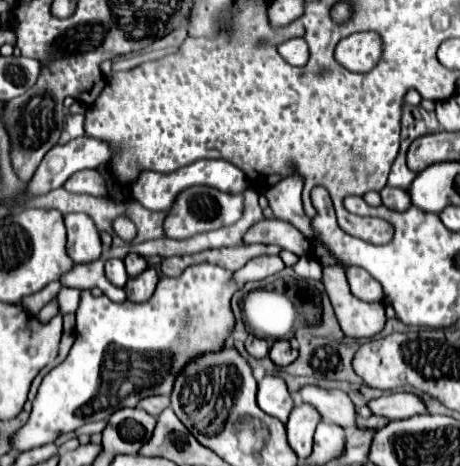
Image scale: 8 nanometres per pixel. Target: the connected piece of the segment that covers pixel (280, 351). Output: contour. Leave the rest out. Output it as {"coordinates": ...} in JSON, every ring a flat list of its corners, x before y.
{"coordinates":[[279,339,273,343,271,351,269,351,269,357,271,361,277,365,277,367,285,367,289,365,293,359,297,359,297,351,289,345,289,341,285,339]]}

